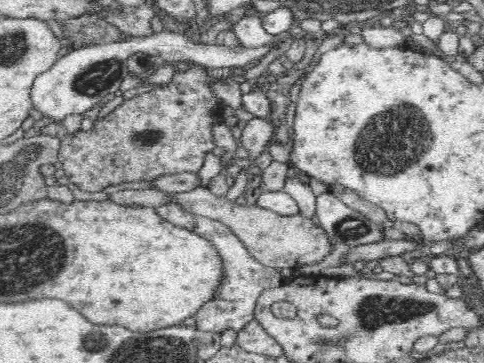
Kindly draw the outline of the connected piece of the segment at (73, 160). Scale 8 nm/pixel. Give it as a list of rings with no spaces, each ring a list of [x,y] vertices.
[[[195,65],[182,73],[175,73],[171,82],[156,87],[151,92],[141,92],[129,100],[124,100],[105,118],[97,118],[89,130],[79,128],[75,134],[66,134],[59,138],[60,156],[67,177],[81,192],[96,193],[109,186],[141,181],[155,181],[164,174],[180,173],[191,170],[199,172],[207,152],[213,152],[213,125],[221,122],[216,116],[219,100],[209,91],[209,76],[203,65]]]

